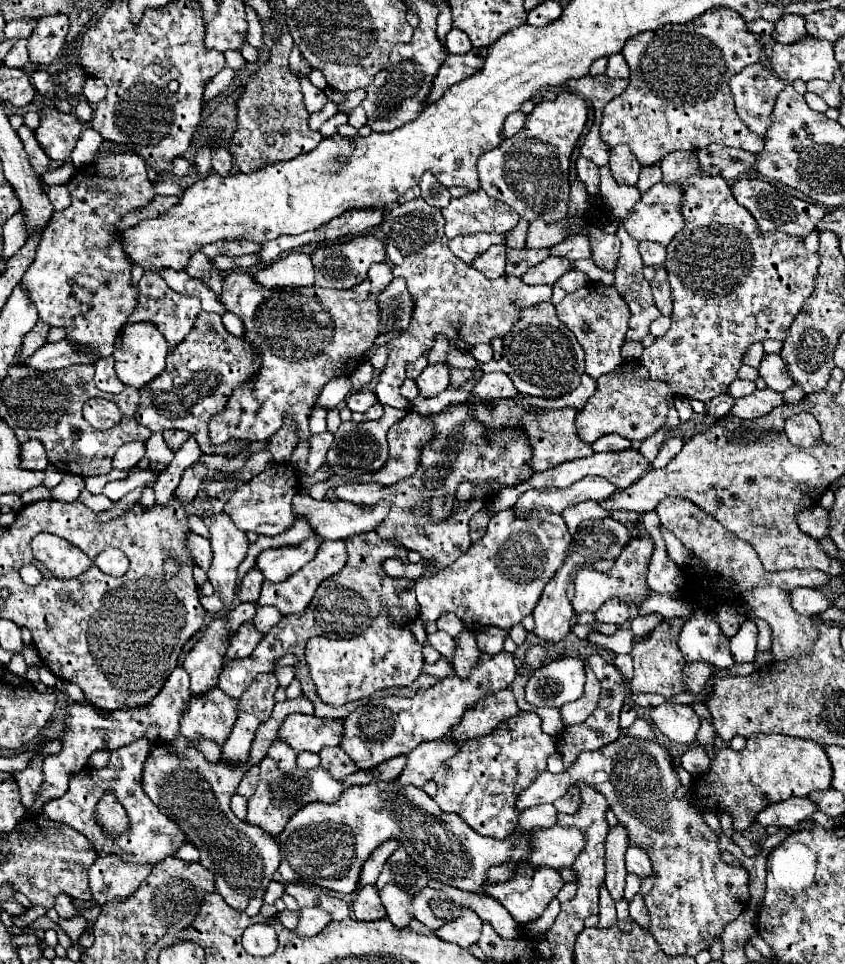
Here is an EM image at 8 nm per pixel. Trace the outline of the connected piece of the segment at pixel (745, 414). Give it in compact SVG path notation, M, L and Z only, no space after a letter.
M756 389L754 395L742 397L734 401L734 407L730 409L730 415L740 419L756 419L766 413L770 413L774 407L782 403L782 395L772 389Z

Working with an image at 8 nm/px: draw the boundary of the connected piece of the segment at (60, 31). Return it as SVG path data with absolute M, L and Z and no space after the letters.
M48 15L36 21L32 35L28 37L28 57L34 65L50 65L60 49L64 47L64 37L68 33L66 15Z

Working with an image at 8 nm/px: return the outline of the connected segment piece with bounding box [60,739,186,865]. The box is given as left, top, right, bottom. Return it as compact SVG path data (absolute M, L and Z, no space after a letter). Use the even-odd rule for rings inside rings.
M138 739L126 747L120 747L118 751L112 751L112 757L106 767L102 769L86 767L76 777L70 779L70 821L60 821L60 823L66 823L68 827L82 833L92 843L92 847L98 851L100 857L118 855L122 861L128 863L156 865L162 859L174 855L174 851L178 851L178 847L186 843L186 835L182 833L182 829L172 819L162 815L160 809L142 791L142 767L150 749L152 749L150 741ZM106 791L112 791L116 795L116 799L122 803L130 819L128 831L116 837L106 835L106 831L102 831L102 827L98 827L94 819L96 805Z

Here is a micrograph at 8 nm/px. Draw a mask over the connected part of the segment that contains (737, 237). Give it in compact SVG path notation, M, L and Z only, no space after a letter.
M672 151L660 163L664 183L682 185L682 217L684 229L666 247L666 271L672 285L672 327L664 337L658 337L644 349L640 361L648 369L650 379L664 381L674 393L682 397L696 397L708 403L712 397L728 391L742 365L742 355L748 345L766 339L786 339L788 329L798 315L802 303L814 291L814 279L820 265L820 255L804 247L802 237L786 235L780 231L762 235L754 217L742 209L722 177L702 177L700 163L692 151Z

